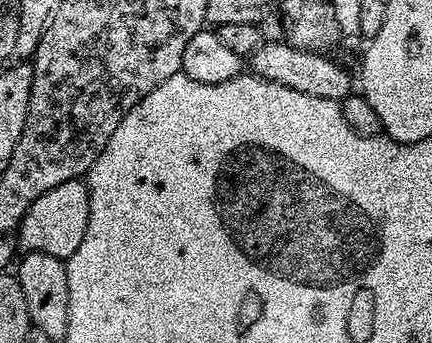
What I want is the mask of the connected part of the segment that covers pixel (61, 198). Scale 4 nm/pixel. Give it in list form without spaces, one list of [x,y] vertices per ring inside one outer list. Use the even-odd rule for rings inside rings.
[[[82,178],[70,179],[49,193],[41,193],[37,201],[29,205],[23,223],[19,226],[17,243],[24,252],[49,253],[66,261],[77,253],[81,241],[85,241],[85,229],[89,225],[89,193]]]

